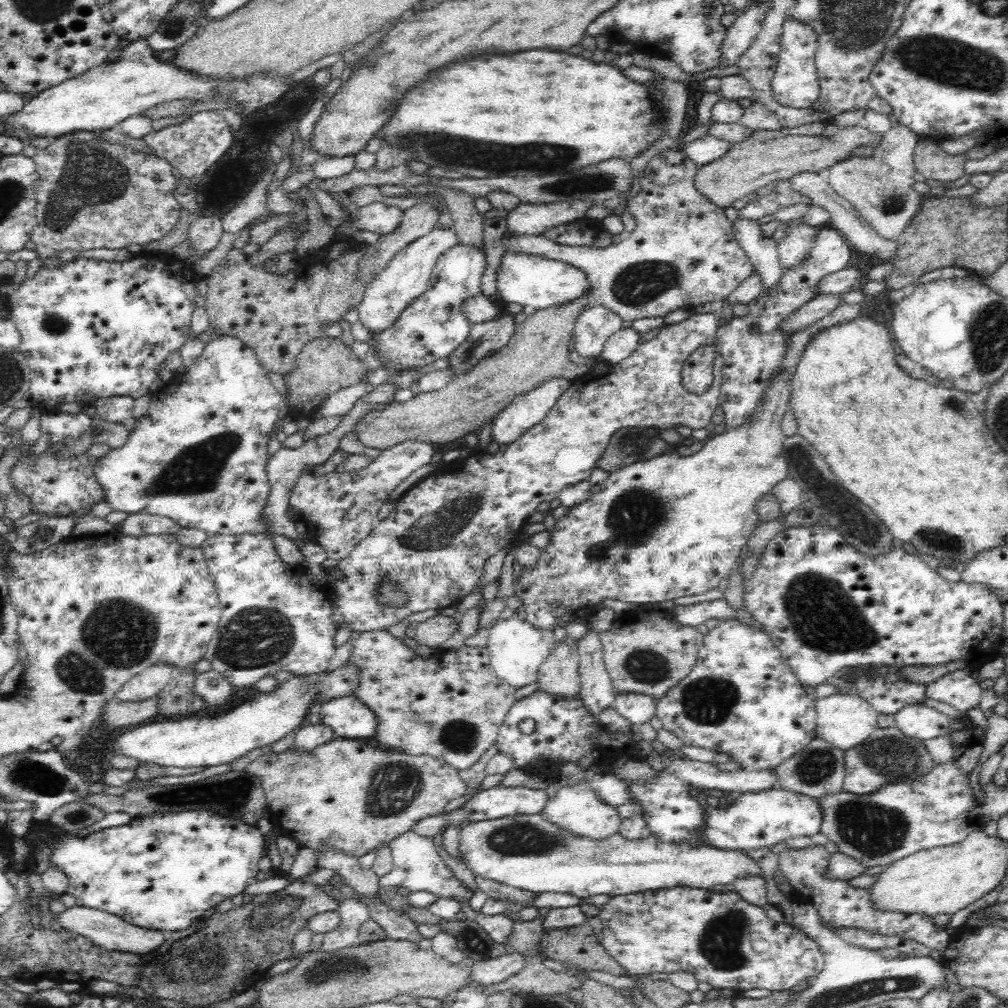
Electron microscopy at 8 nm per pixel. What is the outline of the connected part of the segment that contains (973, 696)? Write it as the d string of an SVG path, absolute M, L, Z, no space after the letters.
M959 669L926 685L925 696L947 703L965 714L968 710L982 706L984 692L976 679L969 676L964 669Z

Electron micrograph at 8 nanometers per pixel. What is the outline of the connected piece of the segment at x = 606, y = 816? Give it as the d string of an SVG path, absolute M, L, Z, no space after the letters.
M586 781L571 785L571 787L567 785L560 788L556 795L546 802L545 808L540 812L540 815L546 821L550 821L550 823L564 829L564 831L570 831L576 836L588 837L592 840L607 839L618 832L621 824L621 819L618 817L615 808L606 806L606 804L602 804L600 800L597 800L591 786Z

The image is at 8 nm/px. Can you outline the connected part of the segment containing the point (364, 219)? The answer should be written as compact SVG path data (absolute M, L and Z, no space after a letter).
M382 202L373 203L359 210L353 232L365 230L379 235L390 234L402 218L403 211L397 206L387 206Z

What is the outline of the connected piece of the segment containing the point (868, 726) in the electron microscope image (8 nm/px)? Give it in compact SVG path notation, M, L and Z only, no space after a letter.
M855 693L834 694L828 698L815 698L816 711L816 739L824 740L832 746L846 751L868 739L879 727L877 724L879 712L872 708L868 701L857 696Z

